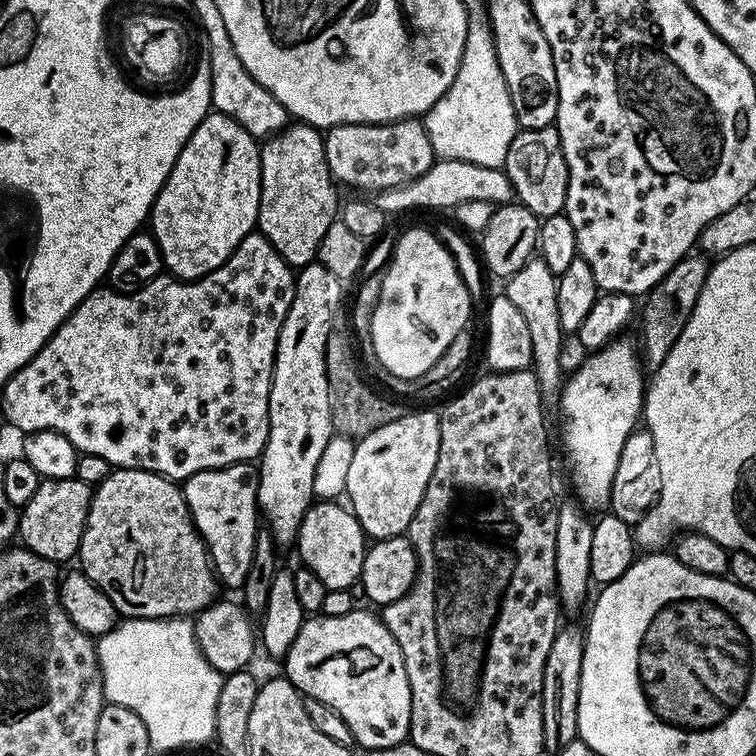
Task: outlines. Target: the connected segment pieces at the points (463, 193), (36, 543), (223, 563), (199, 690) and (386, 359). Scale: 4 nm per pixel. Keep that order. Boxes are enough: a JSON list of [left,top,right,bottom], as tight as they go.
[[375,159,513,212],[19,479,93,562],[182,463,260,589],[96,618,222,752],[370,228,473,381]]

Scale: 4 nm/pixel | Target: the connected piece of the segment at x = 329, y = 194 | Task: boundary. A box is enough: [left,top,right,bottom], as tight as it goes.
[256,122,338,269]

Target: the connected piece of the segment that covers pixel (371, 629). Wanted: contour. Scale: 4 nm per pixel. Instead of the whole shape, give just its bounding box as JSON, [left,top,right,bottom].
[282,610,412,750]

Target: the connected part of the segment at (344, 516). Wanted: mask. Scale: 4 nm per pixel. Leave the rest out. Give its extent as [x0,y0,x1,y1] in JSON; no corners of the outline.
[298,502,366,589]

